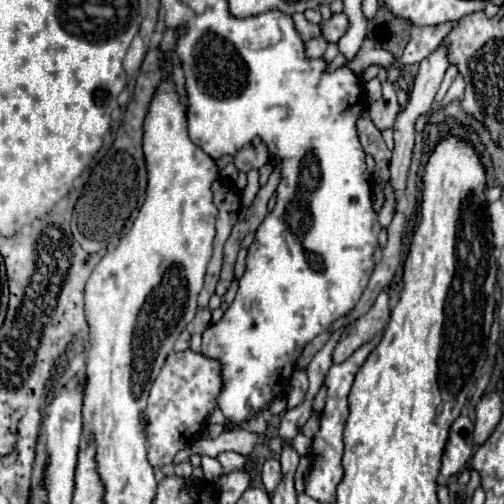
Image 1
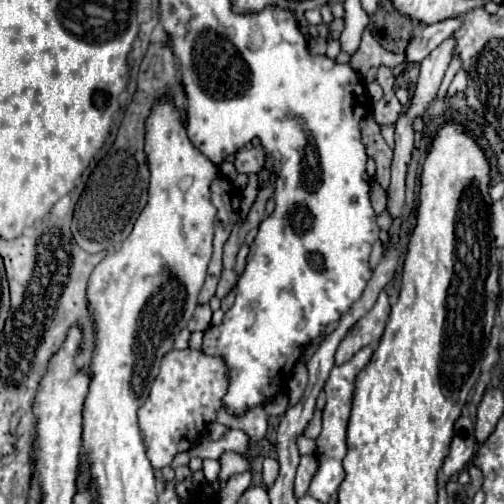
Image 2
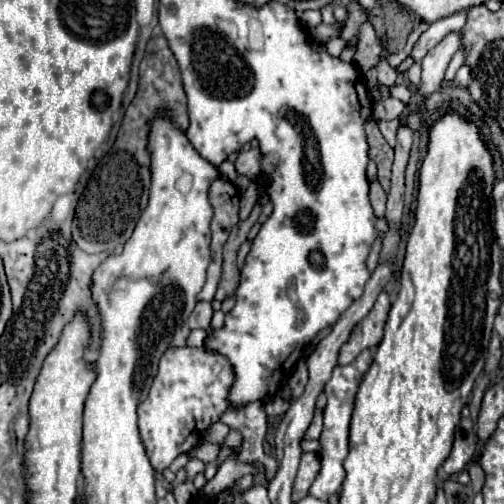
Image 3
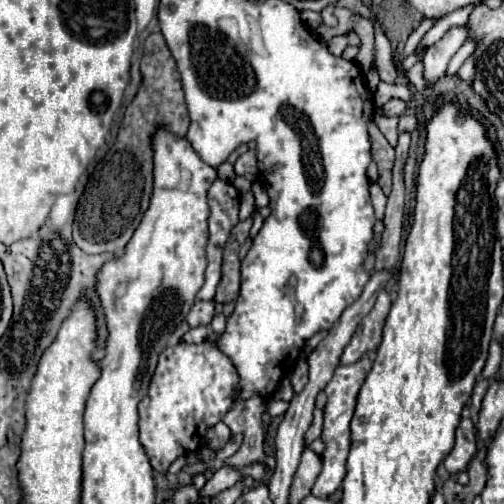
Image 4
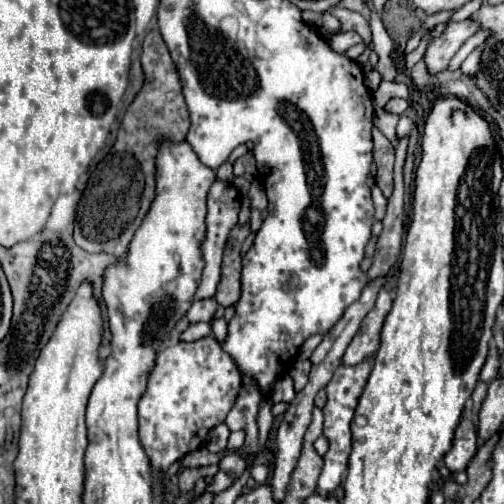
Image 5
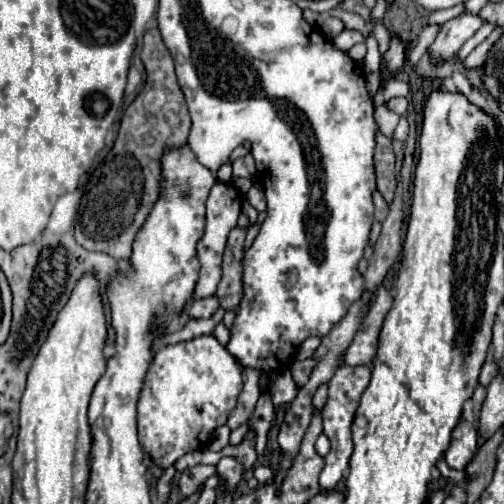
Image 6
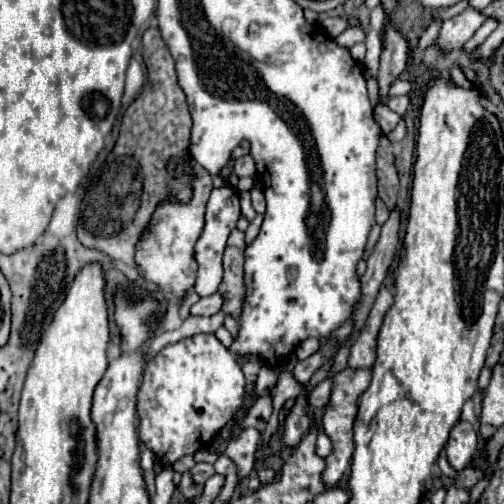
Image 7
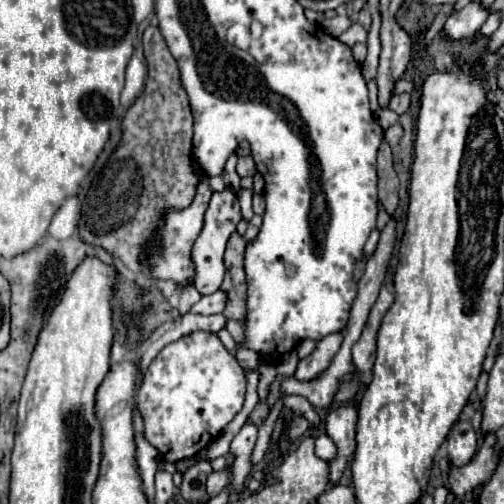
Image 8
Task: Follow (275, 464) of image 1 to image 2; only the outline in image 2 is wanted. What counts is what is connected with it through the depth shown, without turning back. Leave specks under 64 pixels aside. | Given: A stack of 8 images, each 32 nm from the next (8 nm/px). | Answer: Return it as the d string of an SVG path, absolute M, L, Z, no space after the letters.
M266 458L264 460L264 470L262 470L262 478L264 478L264 486L266 488L272 488L272 484L276 482L276 476L278 476L278 460L276 458Z

